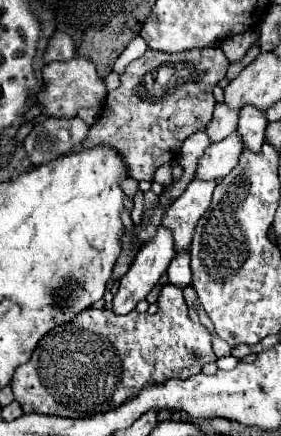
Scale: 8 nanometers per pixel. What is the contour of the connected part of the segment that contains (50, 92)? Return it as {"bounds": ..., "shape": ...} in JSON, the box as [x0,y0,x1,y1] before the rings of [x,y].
{"bounds":[39,57,105,117],"shape":[[[75,57],[71,61],[61,63],[49,63],[43,67],[43,81],[45,89],[39,93],[39,103],[43,107],[43,113],[51,117],[75,117],[81,107],[97,107],[101,109],[105,103],[105,81],[99,77],[95,63],[87,57]]]}

